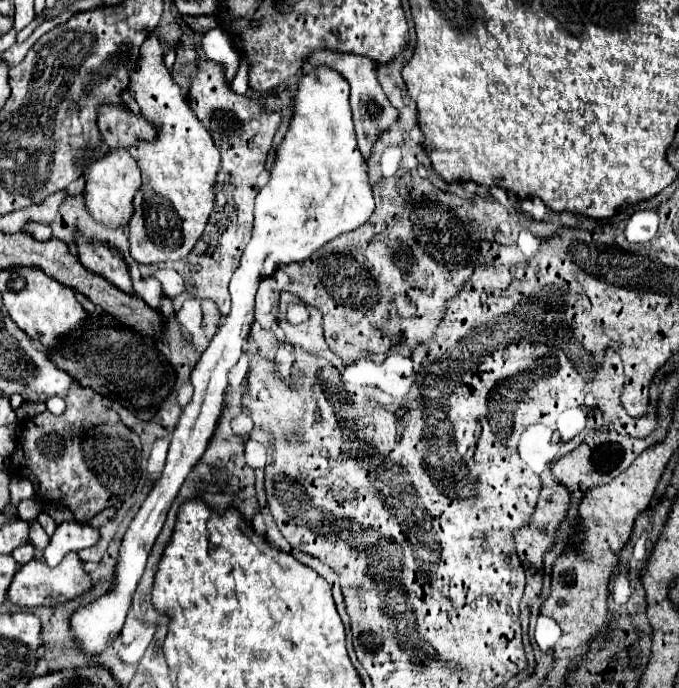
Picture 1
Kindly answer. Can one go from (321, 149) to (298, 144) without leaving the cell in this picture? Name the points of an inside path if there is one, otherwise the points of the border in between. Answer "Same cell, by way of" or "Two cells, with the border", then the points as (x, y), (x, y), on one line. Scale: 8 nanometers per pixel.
Same cell, by way of (309, 148)

